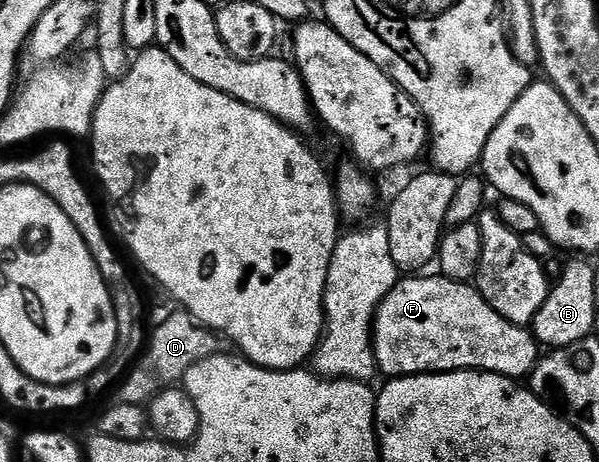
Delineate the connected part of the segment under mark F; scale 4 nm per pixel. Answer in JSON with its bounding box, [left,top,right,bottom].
[373,276,541,380]

